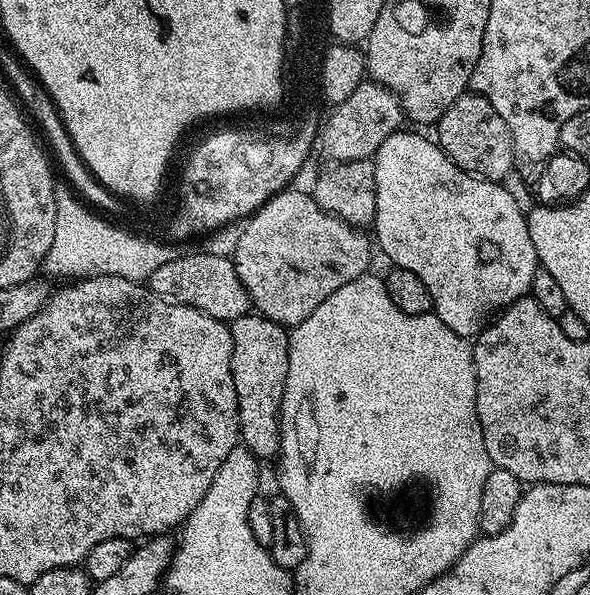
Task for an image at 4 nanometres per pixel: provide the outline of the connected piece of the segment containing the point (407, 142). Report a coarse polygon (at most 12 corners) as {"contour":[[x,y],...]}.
{"contour":[[431,136],[372,161],[375,244],[469,339],[532,288],[528,218]]}

